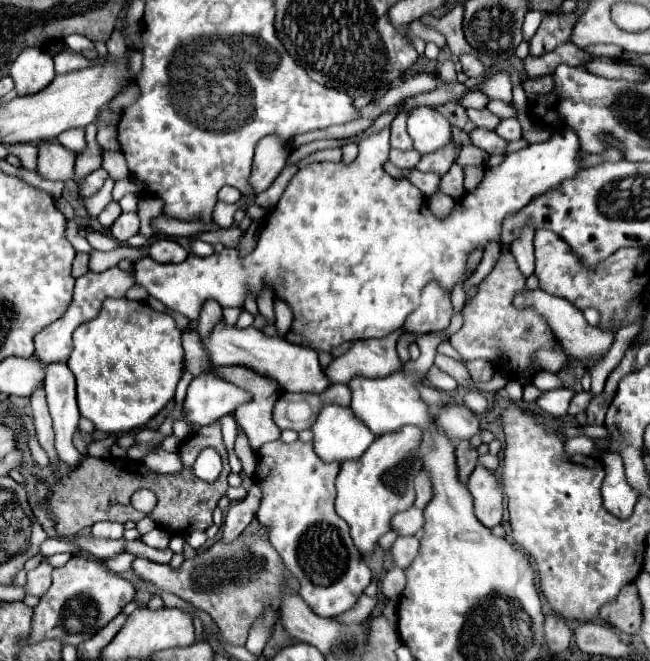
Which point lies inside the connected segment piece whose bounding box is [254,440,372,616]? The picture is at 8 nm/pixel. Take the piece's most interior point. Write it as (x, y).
(297, 508)

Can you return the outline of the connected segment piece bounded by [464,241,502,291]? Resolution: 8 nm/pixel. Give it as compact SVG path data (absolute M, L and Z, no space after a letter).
M501 241L498 242L490 242L488 246L486 246L483 258L475 270L475 272L471 275L468 280L466 280L464 290L469 287L470 284L479 284L492 270L495 263L498 260L502 249Z

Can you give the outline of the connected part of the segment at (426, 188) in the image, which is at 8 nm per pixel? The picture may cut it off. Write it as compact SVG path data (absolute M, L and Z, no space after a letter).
M410 170L410 174L408 174L408 180L410 180L416 188L420 188L422 194L426 194L426 196L430 196L432 192L438 190L438 186L440 186L440 178L442 178L442 176L436 174L436 172Z

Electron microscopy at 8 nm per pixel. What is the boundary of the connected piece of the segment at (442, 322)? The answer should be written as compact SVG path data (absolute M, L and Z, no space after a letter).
M436 282L428 284L422 292L422 302L420 308L414 310L406 322L404 328L406 332L440 332L448 328L452 318L452 304L450 304L450 294L444 292Z

